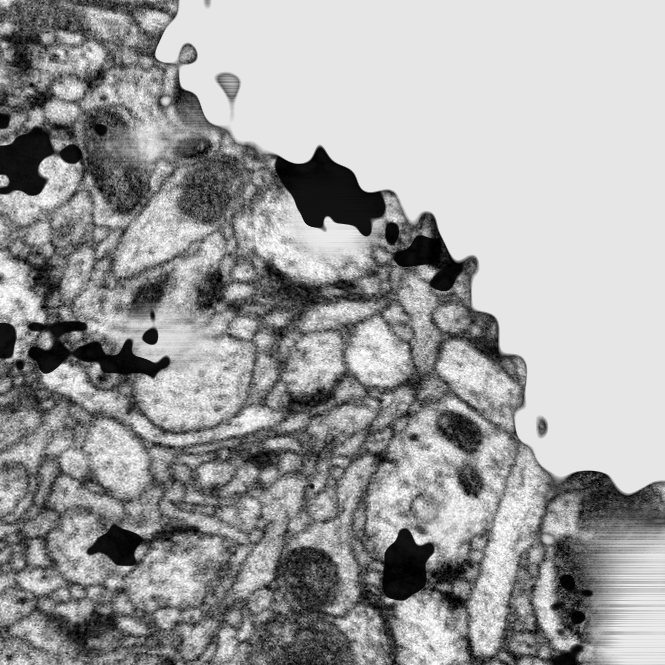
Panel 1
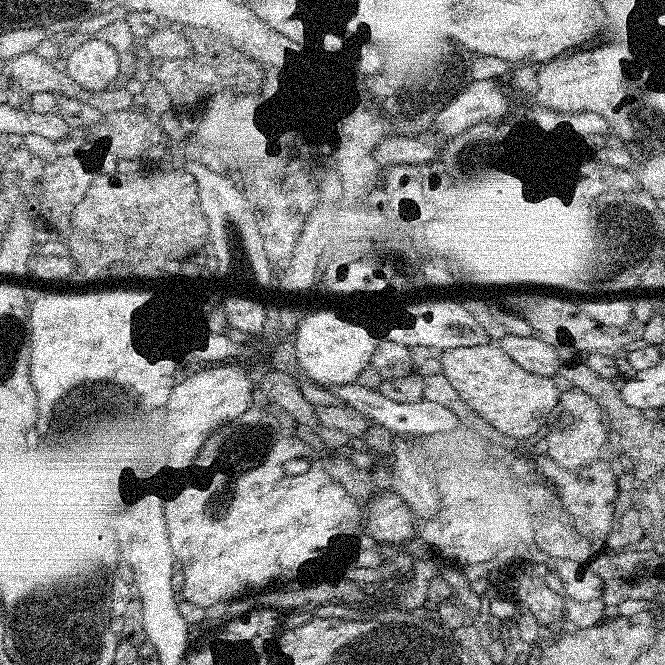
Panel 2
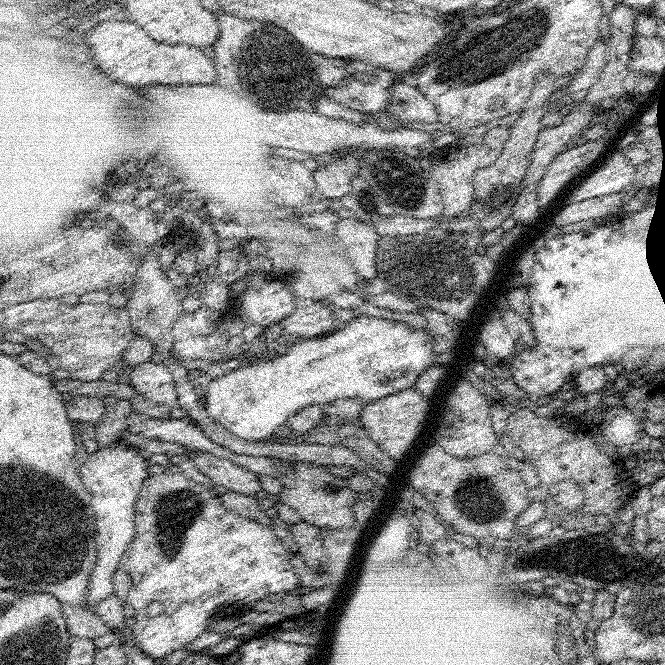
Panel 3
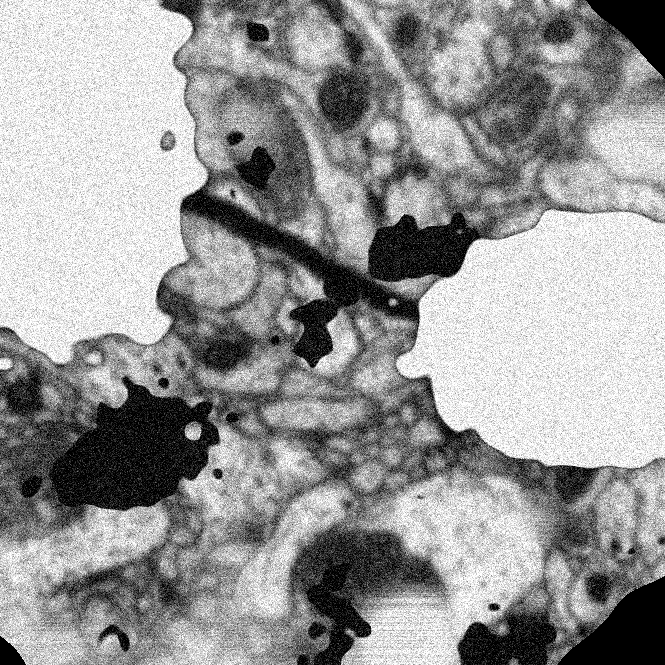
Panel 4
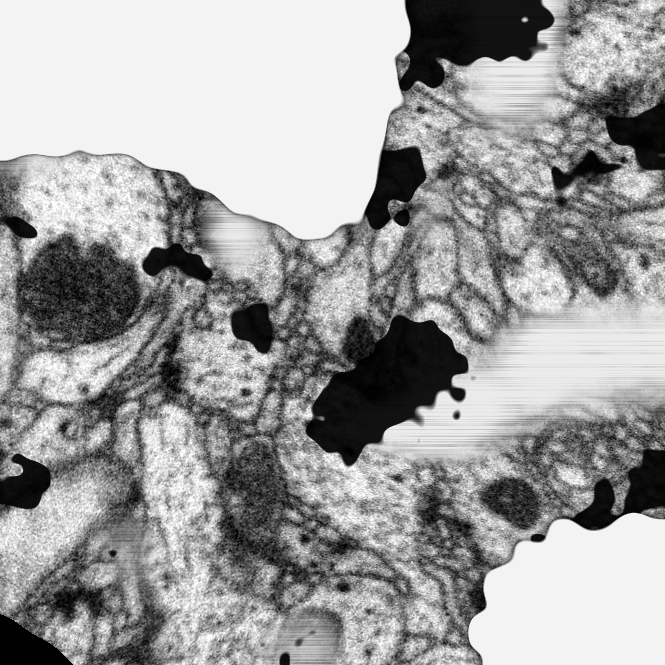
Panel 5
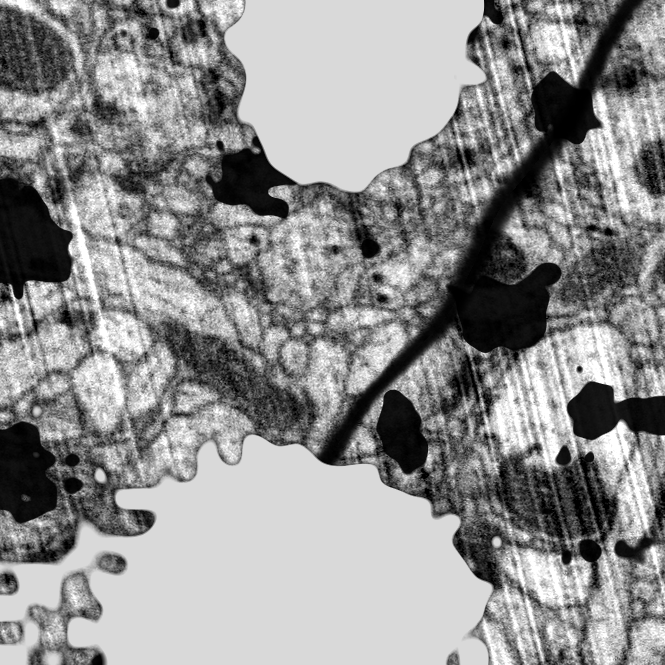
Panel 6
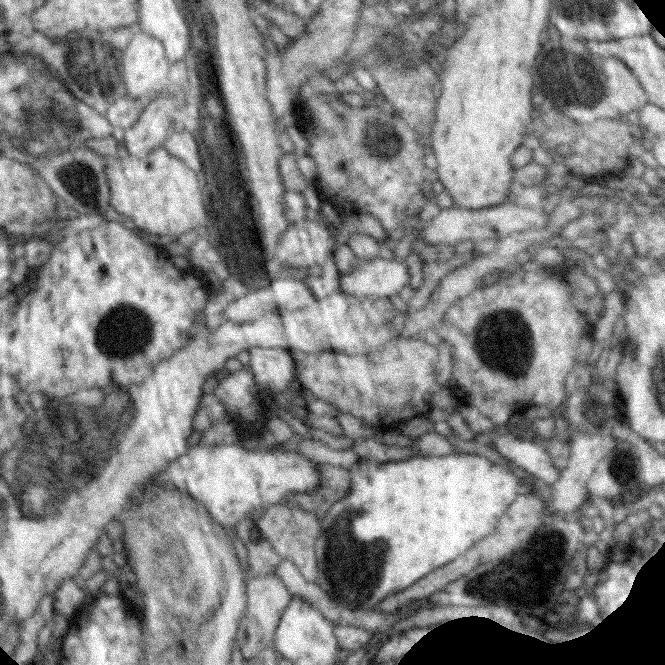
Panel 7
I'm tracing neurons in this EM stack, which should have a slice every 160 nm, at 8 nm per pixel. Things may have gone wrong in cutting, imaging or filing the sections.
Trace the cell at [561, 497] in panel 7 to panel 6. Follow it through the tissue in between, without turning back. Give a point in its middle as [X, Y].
[664, 240]

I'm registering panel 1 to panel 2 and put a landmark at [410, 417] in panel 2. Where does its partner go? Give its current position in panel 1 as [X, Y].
[302, 412]

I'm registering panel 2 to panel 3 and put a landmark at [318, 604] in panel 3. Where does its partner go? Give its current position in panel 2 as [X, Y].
[378, 569]

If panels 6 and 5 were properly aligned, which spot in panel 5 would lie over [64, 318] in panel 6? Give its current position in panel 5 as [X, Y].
[619, 285]

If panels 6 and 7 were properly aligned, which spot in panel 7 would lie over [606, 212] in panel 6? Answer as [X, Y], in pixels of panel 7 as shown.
[609, 372]

